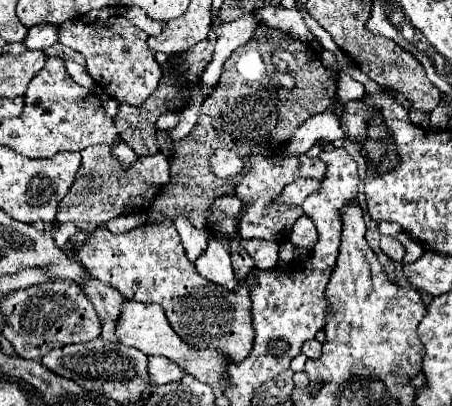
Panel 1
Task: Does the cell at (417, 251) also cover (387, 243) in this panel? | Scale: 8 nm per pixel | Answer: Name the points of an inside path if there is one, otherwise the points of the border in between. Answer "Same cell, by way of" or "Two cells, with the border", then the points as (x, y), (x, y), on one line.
Two cells, with the border (396, 237), (398, 241), (400, 241), (400, 243), (404, 246), (405, 249), (405, 255), (402, 261)

